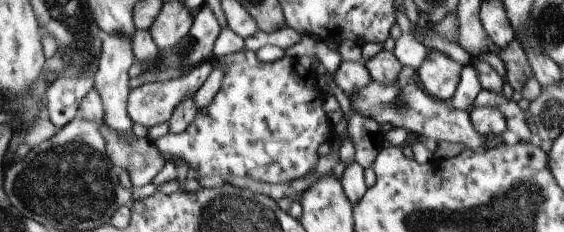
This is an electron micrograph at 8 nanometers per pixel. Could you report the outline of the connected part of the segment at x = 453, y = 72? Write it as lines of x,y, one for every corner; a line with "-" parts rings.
429,49
415,70
414,79
431,97
447,102
455,91
462,67
439,50

